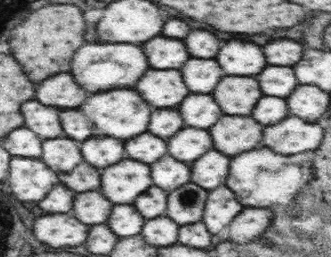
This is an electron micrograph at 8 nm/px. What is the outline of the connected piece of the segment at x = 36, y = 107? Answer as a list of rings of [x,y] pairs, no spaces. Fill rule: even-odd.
[[[32,100],[26,106],[22,106],[22,114],[26,118],[26,126],[38,135],[43,141],[54,140],[54,138],[66,138],[60,122],[60,112],[42,106],[40,102]]]

